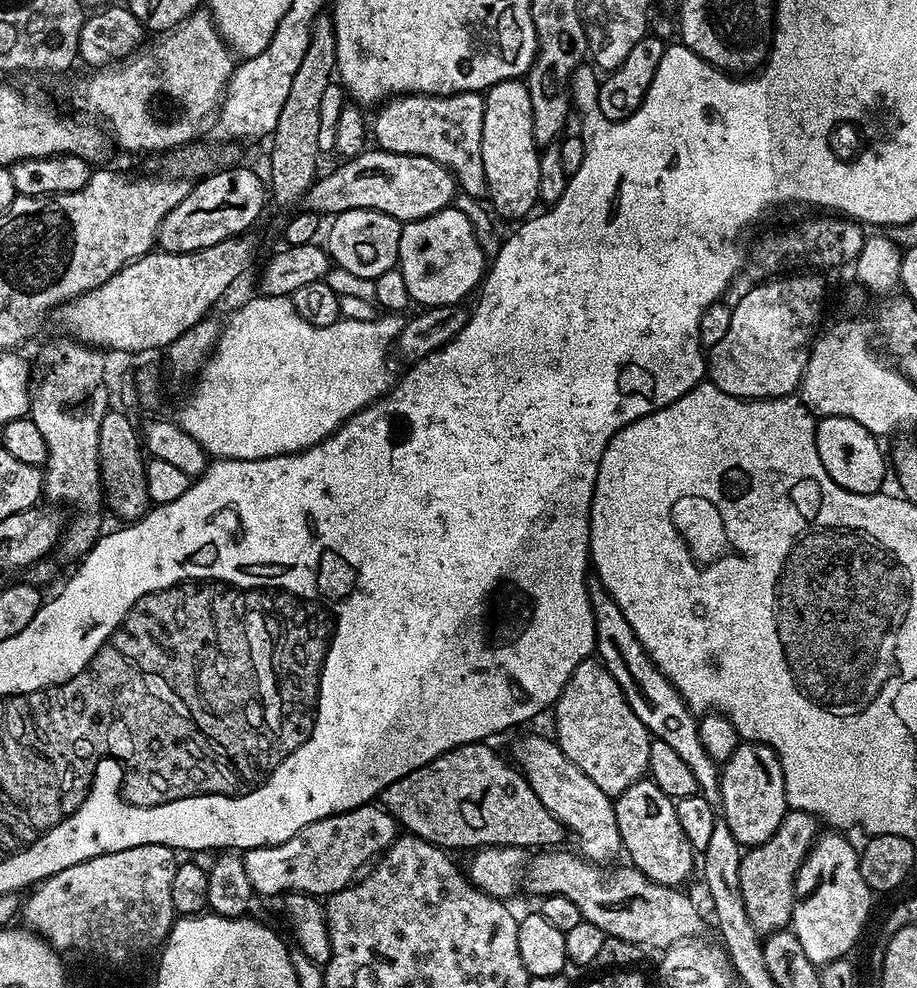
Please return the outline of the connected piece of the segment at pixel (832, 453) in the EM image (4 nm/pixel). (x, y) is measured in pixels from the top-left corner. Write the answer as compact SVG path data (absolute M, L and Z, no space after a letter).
M823 417L816 425L818 458L826 466L826 474L854 494L874 494L881 491L886 472L886 452L880 449L881 441L866 426L858 426L854 418Z

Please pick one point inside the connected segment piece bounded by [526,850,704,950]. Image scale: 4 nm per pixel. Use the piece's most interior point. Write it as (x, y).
(625, 904)

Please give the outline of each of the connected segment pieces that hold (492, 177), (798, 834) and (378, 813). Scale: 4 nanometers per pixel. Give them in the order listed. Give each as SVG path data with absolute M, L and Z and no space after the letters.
M523 79L503 80L483 93L484 113L482 114L482 170L487 199L492 199L491 211L497 216L505 216L511 222L520 222L537 207L538 162L540 152L534 138L534 116L530 110L530 94Z
M790 810L782 818L778 830L766 838L766 842L755 844L740 857L740 889L742 902L746 904L746 914L750 914L750 922L760 934L779 932L787 929L792 922L792 904L796 901L796 875L808 852L818 839L818 821L809 812Z
M375 803L363 804L349 812L322 818L278 846L247 849L242 857L253 893L280 898L289 892L304 892L308 896L327 898L348 887L361 870L383 856L397 835L398 825L390 813Z

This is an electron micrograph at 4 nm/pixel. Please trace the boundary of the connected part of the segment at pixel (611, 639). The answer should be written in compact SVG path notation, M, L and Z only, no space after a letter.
M592 578L588 582L590 606L594 610L594 630L596 631L596 651L601 664L618 686L622 686L622 694L626 694L626 702L630 702L630 710L638 714L638 722L646 726L646 730L655 739L666 742L686 766L690 766L690 774L694 774L699 795L712 803L720 802L720 768L715 760L706 754L702 747L702 738L698 736L698 716L682 698L682 694L658 670L656 663L646 654L642 642L638 642L638 634L626 622L626 614L618 606L618 602L600 584Z

